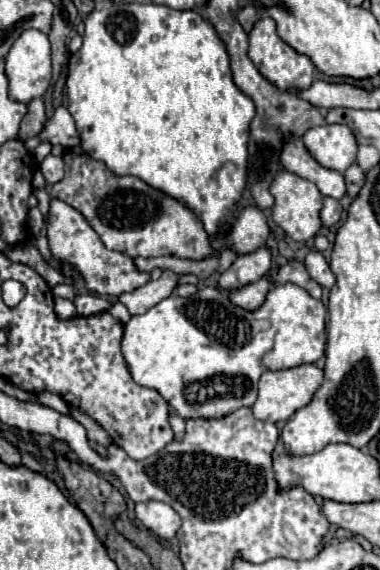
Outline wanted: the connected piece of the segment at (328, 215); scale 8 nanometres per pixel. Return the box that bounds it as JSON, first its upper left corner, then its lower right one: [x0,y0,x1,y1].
[319,198,343,228]

